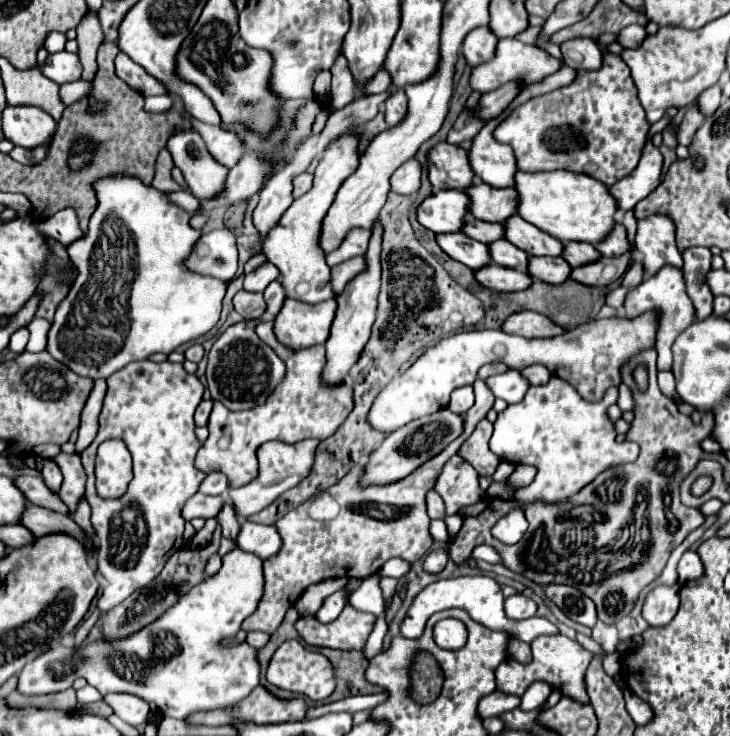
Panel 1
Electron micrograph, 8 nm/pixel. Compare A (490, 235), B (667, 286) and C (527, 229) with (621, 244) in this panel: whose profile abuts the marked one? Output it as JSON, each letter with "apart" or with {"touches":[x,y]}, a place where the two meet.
{"A":"apart","B":"apart","C":"apart"}

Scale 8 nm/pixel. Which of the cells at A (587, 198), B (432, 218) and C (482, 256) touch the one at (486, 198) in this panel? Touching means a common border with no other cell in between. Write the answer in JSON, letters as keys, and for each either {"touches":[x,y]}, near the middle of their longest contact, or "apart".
{"A":{"touches":[519,199]},"B":{"touches":[470,201]},"C":"apart"}

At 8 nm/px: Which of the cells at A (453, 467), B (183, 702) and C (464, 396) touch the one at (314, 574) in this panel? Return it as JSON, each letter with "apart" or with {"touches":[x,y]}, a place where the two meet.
{"A":{"touches":[442,469]},"B":{"touches":[260,599]},"C":{"touches":[473,401]}}

